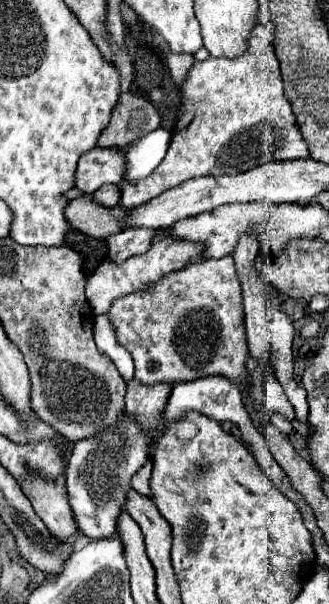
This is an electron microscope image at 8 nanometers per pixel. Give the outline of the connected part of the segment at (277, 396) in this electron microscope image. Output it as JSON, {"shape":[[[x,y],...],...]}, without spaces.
{"shape":[[[268,363],[268,369],[266,369],[266,409],[268,413],[278,413],[286,417],[290,423],[294,421],[294,407],[290,405],[286,393],[282,391],[282,385],[274,377],[272,363]]]}

